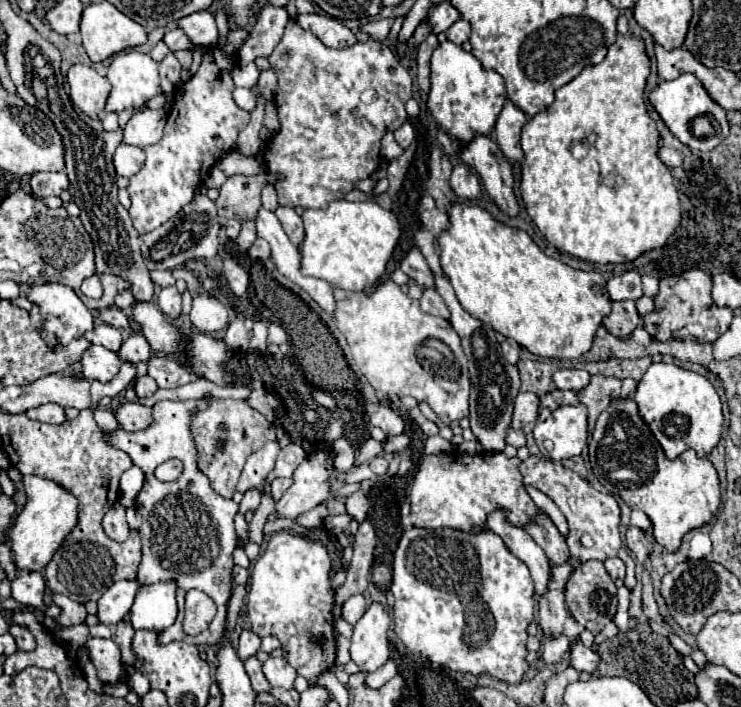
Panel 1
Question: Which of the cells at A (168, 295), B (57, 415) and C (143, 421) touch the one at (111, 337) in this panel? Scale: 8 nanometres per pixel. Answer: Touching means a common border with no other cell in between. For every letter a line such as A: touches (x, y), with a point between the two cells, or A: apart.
A: apart
B: apart
C: apart

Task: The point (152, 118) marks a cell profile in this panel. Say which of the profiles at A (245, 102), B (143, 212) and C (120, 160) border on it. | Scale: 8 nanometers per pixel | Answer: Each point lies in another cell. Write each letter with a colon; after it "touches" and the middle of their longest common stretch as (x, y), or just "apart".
A: apart
B: touches (162, 133)
C: touches (132, 145)

